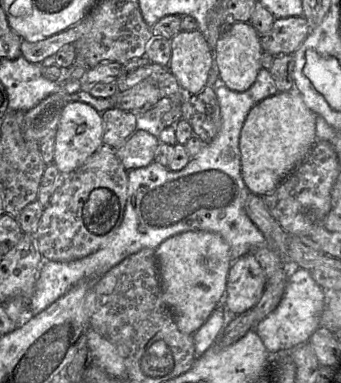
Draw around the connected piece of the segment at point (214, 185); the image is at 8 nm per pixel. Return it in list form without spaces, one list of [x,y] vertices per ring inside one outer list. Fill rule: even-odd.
[[[261,68],[253,85],[245,92],[234,92],[219,83],[214,87],[219,103],[222,125],[217,136],[209,144],[204,144],[198,155],[180,171],[171,171],[157,162],[128,171],[128,191],[124,218],[115,235],[96,252],[84,258],[58,262],[43,259],[33,296],[30,300],[32,315],[39,314],[63,296],[69,289],[80,282],[93,283],[112,267],[126,257],[144,248],[156,250],[166,239],[188,231],[208,231],[221,236],[229,245],[232,261],[251,252],[253,249],[267,245],[266,238],[251,221],[245,211],[245,203],[250,194],[241,172],[240,135],[249,111],[260,101],[277,93],[270,71]]]

